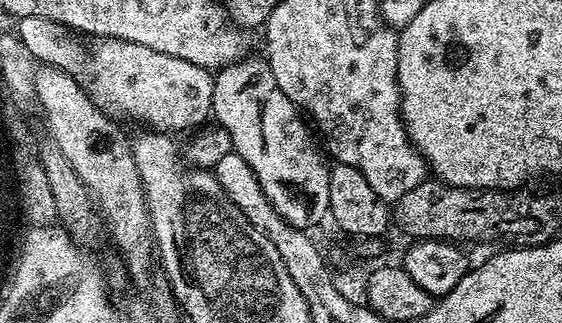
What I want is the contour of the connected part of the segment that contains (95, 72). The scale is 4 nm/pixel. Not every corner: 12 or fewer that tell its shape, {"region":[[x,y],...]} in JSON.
{"region":[[24,17],[39,63],[108,115],[169,134],[211,115],[204,67],[114,38],[87,46]]}

